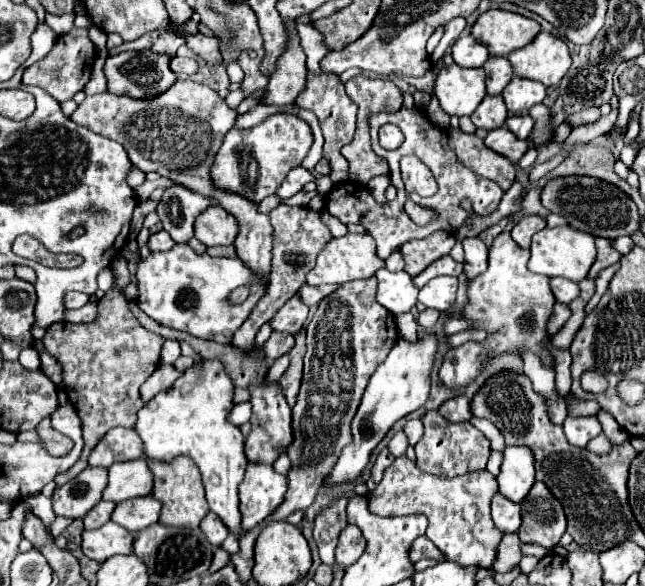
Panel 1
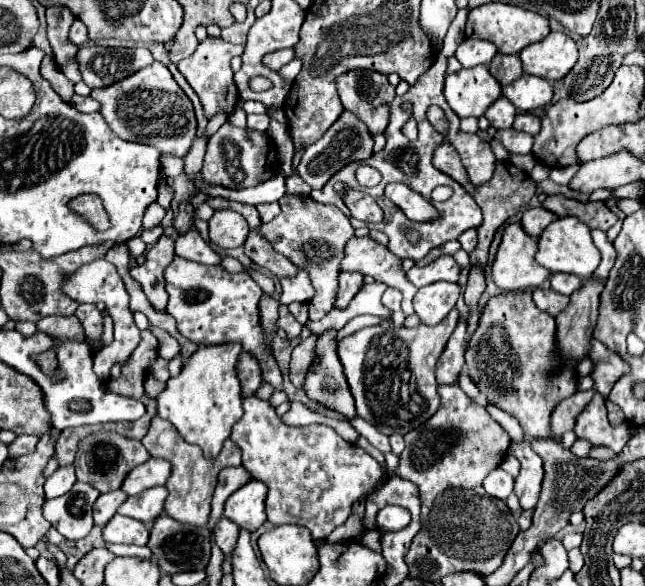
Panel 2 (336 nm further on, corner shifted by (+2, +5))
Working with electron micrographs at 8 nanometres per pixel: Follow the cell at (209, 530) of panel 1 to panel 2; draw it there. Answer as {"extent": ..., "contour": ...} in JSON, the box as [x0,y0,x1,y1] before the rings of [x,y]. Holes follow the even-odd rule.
{"extent":[212,517,238,555],"contour":[[[222,517],[216,523],[216,529],[212,529],[212,535],[214,535],[214,543],[222,549],[224,555],[228,555],[234,549],[234,543],[236,543],[236,537],[238,537],[238,525],[228,521],[226,517]]]}

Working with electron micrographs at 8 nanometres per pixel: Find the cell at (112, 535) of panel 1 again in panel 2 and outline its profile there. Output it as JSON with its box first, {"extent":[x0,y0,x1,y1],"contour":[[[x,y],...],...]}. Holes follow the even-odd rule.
{"extent":[102,515,148,545],"contour":[[[114,515],[102,529],[102,537],[106,543],[134,543],[146,545],[148,541],[148,527],[136,519]]]}

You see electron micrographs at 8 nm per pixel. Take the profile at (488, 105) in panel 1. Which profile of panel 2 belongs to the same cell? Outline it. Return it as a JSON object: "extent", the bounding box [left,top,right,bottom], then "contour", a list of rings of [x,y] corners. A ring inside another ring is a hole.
{"extent":[484,97,516,129],"contour":[[[500,97],[486,109],[484,115],[494,129],[510,129],[514,123],[516,107],[506,97]]]}

